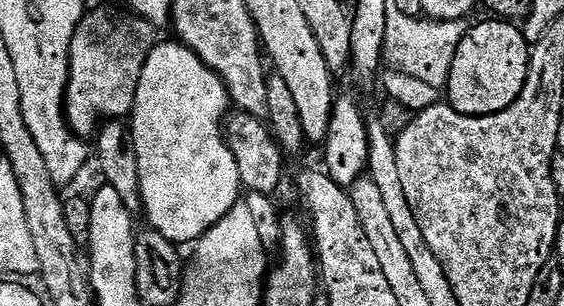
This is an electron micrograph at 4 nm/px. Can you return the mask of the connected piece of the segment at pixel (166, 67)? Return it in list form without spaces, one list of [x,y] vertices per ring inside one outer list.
[[[174,39],[163,45],[162,42],[155,44],[140,75],[140,87],[136,91],[136,103],[129,127],[134,132],[136,143],[142,209],[150,220],[149,228],[164,235],[164,239],[175,243],[197,242],[198,238],[220,223],[220,219],[224,219],[224,215],[228,215],[228,211],[239,204],[244,186],[236,159],[224,136],[223,125],[228,117],[226,108],[231,108],[231,105],[229,89],[193,49]]]

